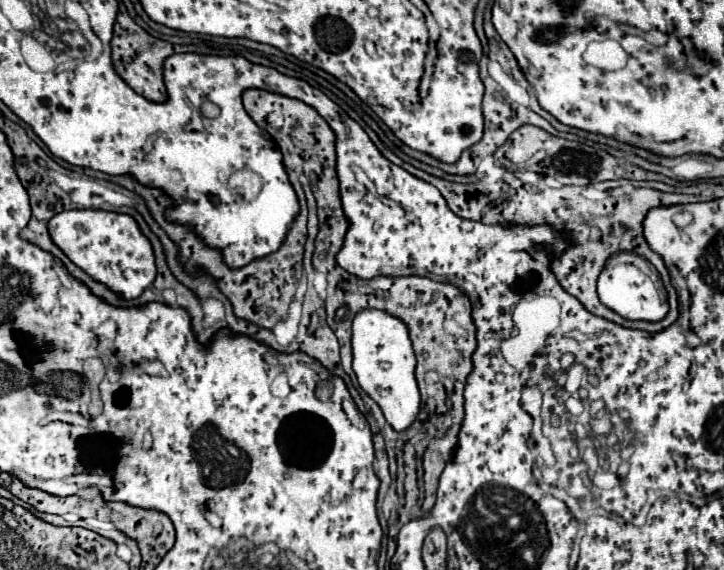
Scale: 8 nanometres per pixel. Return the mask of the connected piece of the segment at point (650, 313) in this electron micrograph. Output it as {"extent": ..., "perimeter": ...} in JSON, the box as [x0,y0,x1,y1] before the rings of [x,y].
{"extent":[597,252,669,320],"perimeter":[[[617,252],[613,254],[597,280],[599,300],[627,320],[663,320],[669,310],[667,292],[656,269],[641,256],[633,252]]]}

